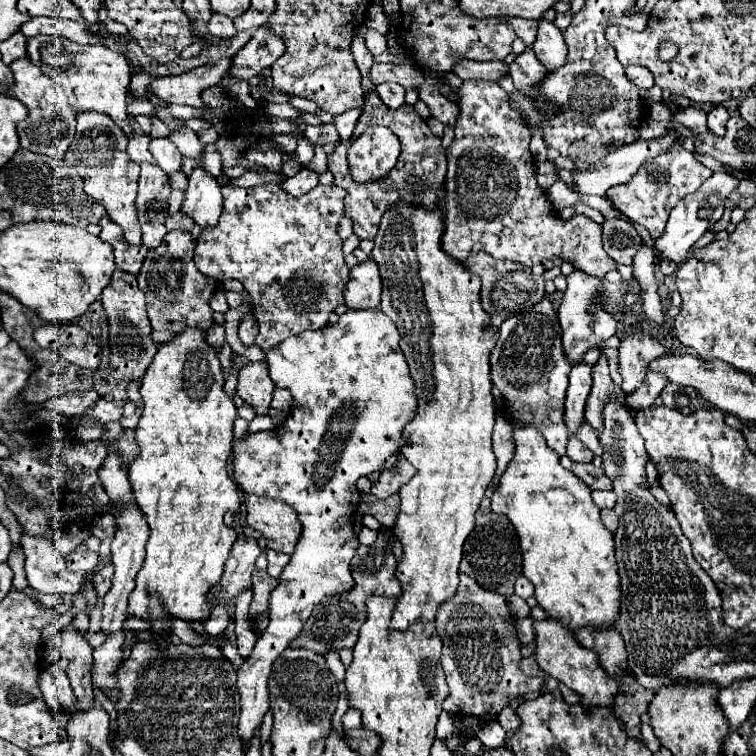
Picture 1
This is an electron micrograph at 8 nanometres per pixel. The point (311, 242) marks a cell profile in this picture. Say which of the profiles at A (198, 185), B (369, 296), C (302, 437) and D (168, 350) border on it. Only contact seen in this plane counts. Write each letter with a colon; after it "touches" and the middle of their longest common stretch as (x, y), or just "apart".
A: touches (221, 210)
B: touches (345, 286)
C: touches (297, 334)
D: apart

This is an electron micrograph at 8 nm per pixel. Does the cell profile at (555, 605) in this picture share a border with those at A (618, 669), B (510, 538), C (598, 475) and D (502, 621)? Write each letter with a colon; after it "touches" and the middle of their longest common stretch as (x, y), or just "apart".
A: touches (595, 630)
B: touches (516, 534)
C: touches (574, 474)
D: apart

